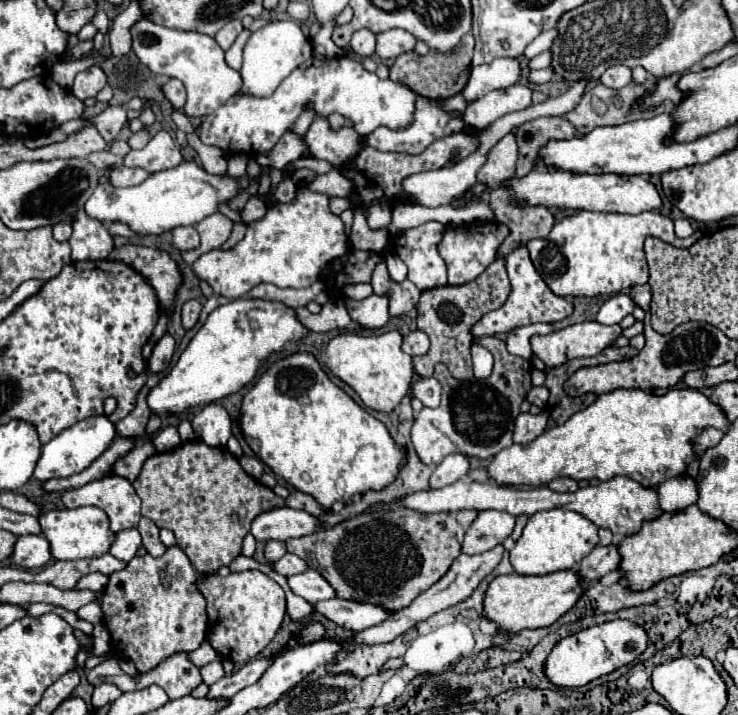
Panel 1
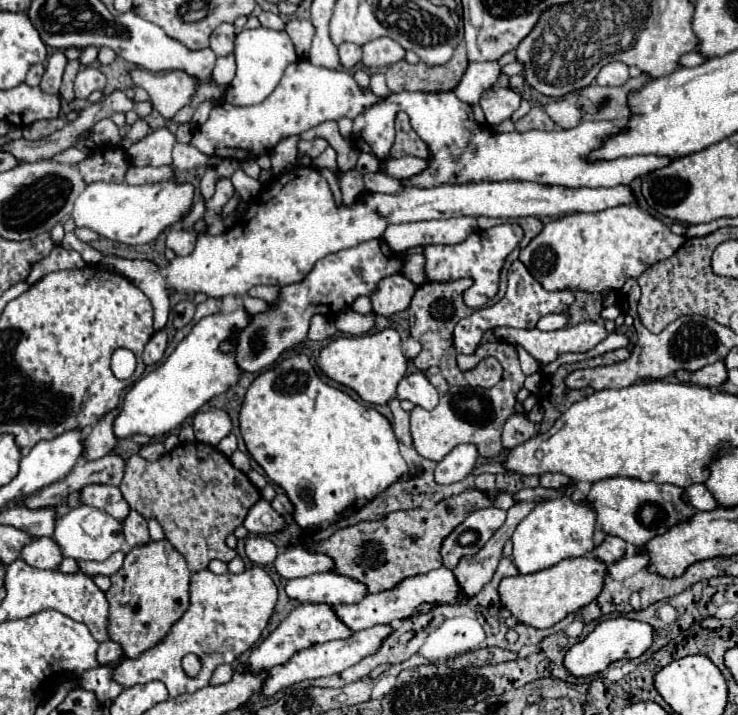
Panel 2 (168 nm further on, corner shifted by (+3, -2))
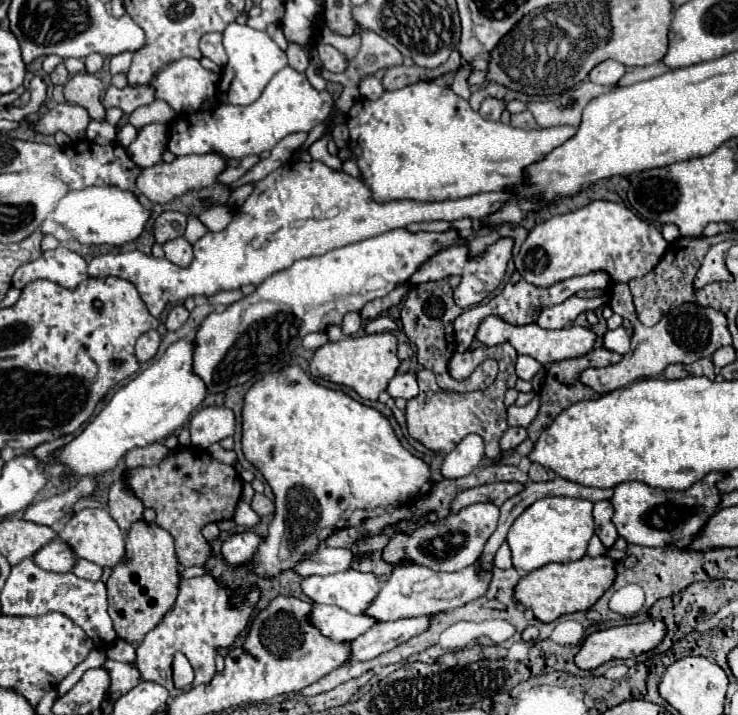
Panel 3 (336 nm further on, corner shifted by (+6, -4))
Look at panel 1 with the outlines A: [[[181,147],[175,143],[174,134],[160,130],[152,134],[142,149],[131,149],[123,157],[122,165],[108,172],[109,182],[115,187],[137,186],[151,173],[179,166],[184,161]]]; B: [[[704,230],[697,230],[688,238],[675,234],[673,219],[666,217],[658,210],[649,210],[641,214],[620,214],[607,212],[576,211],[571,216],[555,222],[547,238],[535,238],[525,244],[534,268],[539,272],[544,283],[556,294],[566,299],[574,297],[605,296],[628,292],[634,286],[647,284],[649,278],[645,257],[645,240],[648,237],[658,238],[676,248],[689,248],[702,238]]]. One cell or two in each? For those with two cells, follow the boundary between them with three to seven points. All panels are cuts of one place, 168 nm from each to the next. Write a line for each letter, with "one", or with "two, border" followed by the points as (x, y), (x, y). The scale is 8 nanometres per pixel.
A: two, border (122, 165), (143, 167), (151, 172)
B: one

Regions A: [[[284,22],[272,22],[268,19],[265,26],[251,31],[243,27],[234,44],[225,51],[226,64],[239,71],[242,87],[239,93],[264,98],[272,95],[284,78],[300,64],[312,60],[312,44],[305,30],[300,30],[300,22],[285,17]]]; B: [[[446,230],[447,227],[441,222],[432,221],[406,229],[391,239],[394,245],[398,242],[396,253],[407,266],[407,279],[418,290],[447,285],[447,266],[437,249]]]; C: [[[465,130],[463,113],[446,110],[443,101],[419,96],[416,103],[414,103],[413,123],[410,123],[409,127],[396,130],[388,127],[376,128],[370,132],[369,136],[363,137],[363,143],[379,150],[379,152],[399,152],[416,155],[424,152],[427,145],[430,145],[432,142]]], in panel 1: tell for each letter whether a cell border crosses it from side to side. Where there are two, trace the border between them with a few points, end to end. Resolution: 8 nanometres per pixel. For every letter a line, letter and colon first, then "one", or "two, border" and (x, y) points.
A: two, border (251, 31), (243, 45), (242, 62), (239, 71)
B: one
C: one

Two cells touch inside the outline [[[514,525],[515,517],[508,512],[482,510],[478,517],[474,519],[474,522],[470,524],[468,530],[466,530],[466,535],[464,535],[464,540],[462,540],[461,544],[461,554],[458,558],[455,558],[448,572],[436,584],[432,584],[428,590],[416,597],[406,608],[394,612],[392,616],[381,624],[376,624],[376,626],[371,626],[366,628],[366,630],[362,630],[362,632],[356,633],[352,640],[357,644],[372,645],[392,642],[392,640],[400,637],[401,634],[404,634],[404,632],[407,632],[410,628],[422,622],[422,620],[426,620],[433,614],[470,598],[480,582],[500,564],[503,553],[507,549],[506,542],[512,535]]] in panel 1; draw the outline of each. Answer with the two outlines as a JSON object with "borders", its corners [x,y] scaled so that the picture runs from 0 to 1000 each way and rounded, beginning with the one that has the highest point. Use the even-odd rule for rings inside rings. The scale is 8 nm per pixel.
{"borders":[[[[653,713],[637,733],[625,761],[625,773],[652,775],[675,761],[686,761],[698,734],[698,723],[688,716]]],[[[675,761],[667,769],[660,769],[660,772],[653,772],[652,775],[634,776],[625,773],[610,790],[607,800],[591,817],[585,817],[580,825],[564,835],[550,850],[534,856],[531,862],[526,863],[516,873],[509,873],[509,876],[503,876],[501,878],[496,878],[496,881],[491,881],[491,884],[482,885],[477,895],[484,901],[493,899],[504,902],[531,898],[531,895],[542,891],[543,887],[547,887],[547,884],[551,884],[556,878],[572,870],[572,867],[577,867],[587,859],[598,853],[604,853],[604,850],[607,852],[610,848],[617,848],[622,842],[637,836],[642,825],[648,822],[650,814],[675,793],[686,768],[686,761]]]]}

